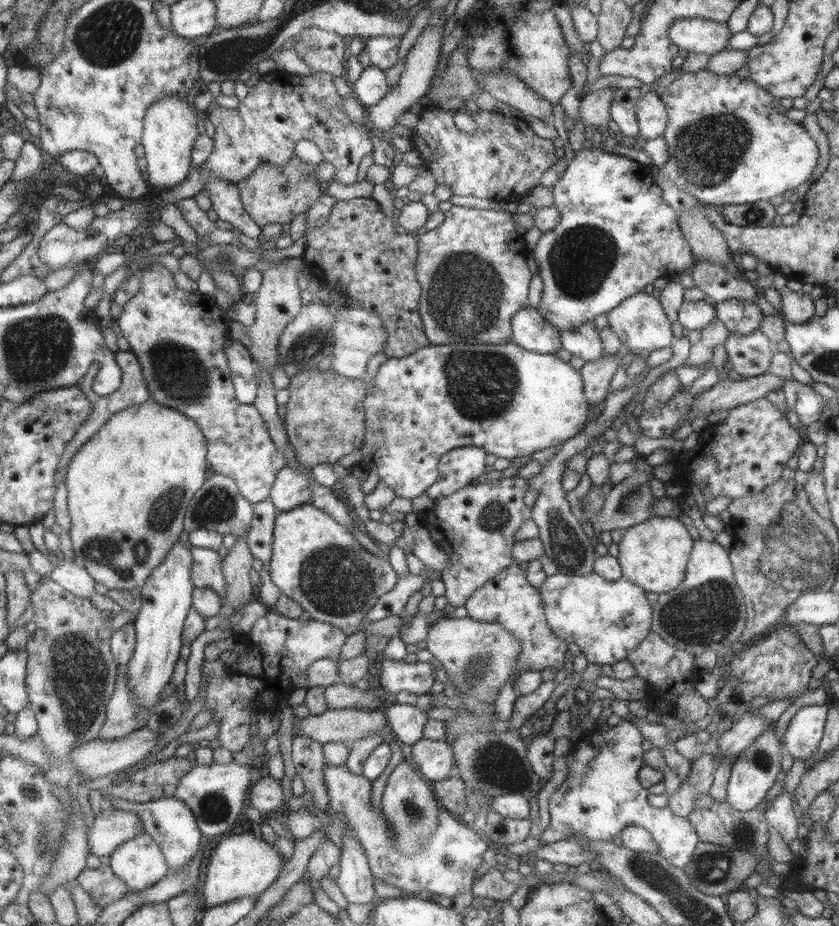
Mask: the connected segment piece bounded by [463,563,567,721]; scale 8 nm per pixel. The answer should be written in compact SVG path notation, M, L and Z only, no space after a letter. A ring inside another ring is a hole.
M518 563L505 567L501 572L485 582L481 588L474 590L463 606L467 611L466 617L476 622L496 623L505 628L507 632L511 632L521 644L521 651L517 653L515 663L513 663L513 671L509 673L507 681L499 687L499 691L497 691L497 695L493 699L497 717L501 721L509 720L518 696L514 692L511 681L513 680L513 674L523 672L523 668L540 671L545 666L551 666L557 671L561 670L563 661L566 659L564 655L567 650L566 640L553 634L551 629L547 627L539 590L527 582L525 572L519 568Z

